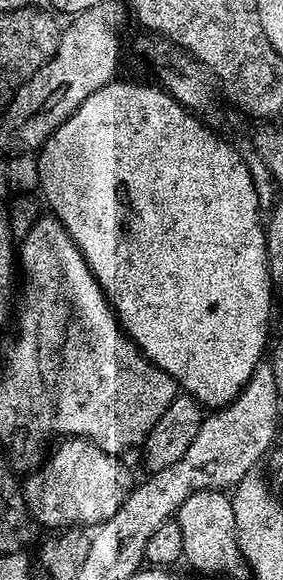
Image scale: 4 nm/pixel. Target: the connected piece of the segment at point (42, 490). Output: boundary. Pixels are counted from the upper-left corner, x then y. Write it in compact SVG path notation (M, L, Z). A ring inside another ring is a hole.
M84 437L63 440L54 454L51 452L24 481L26 500L34 519L50 529L67 527L97 527L112 519L130 498L136 478L130 474L121 456L104 451ZM51 456L51 457L50 457ZM50 457L50 458L49 458ZM66 525L66 526L65 526Z

